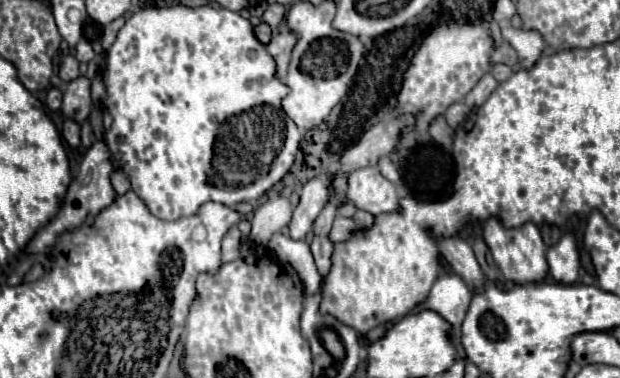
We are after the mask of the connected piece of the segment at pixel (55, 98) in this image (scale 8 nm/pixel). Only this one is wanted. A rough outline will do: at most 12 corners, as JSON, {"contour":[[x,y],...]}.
{"contour":[[49,88],[47,108],[51,112],[61,108],[63,90]]}

